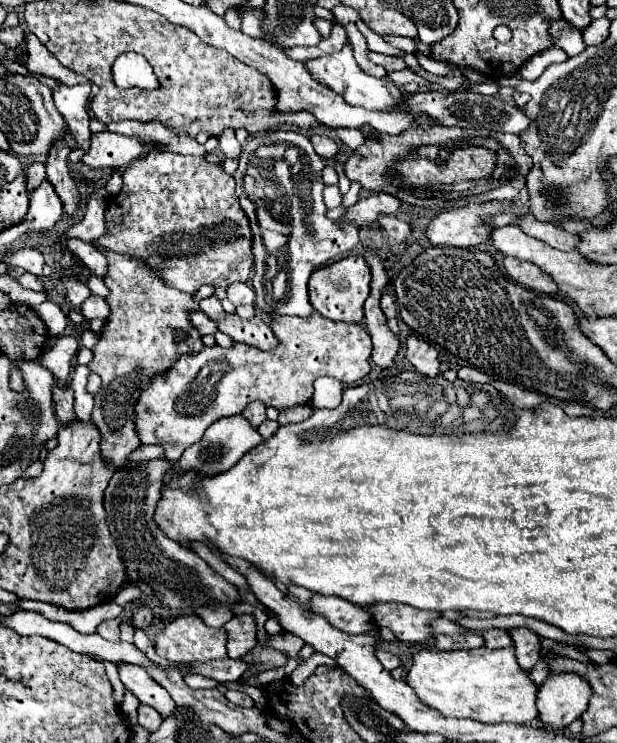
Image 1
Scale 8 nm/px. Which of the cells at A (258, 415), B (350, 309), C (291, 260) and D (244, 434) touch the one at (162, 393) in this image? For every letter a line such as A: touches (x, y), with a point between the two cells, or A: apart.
A: touches (252, 402)
B: touches (334, 320)
C: touches (291, 314)
D: touches (206, 430)

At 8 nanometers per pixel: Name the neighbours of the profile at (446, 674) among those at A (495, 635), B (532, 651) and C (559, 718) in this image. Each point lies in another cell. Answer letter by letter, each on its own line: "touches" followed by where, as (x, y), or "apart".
A: touches (497, 648)
B: touches (517, 661)
C: touches (535, 704)

